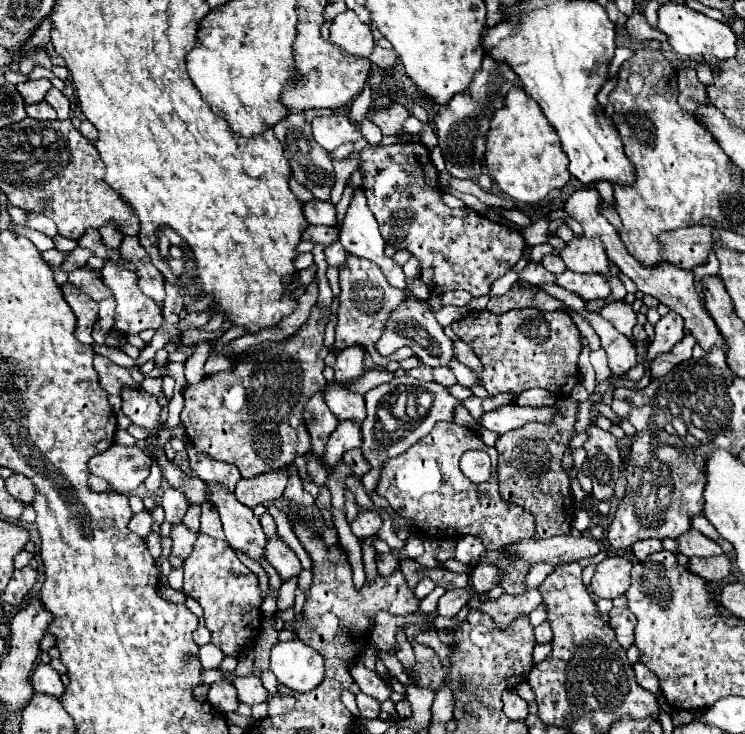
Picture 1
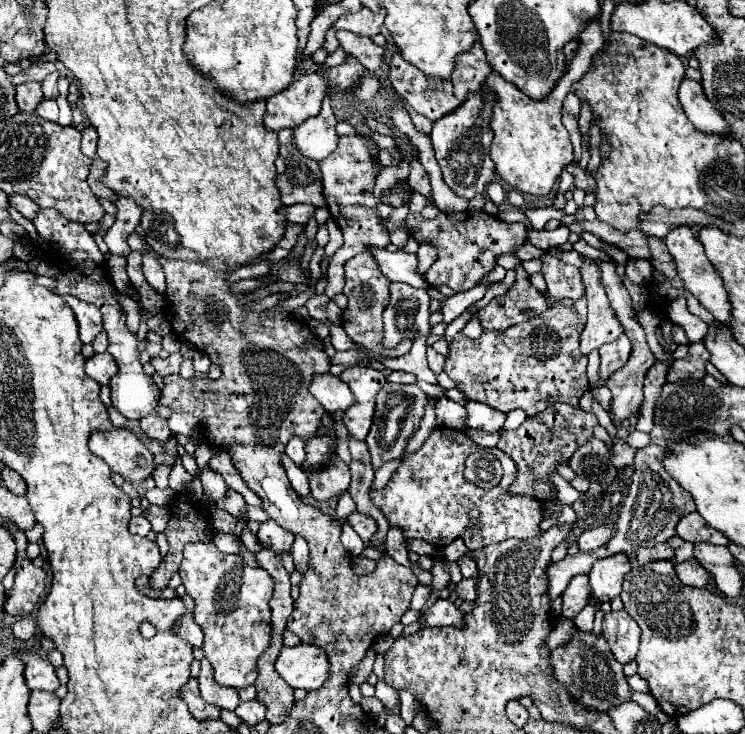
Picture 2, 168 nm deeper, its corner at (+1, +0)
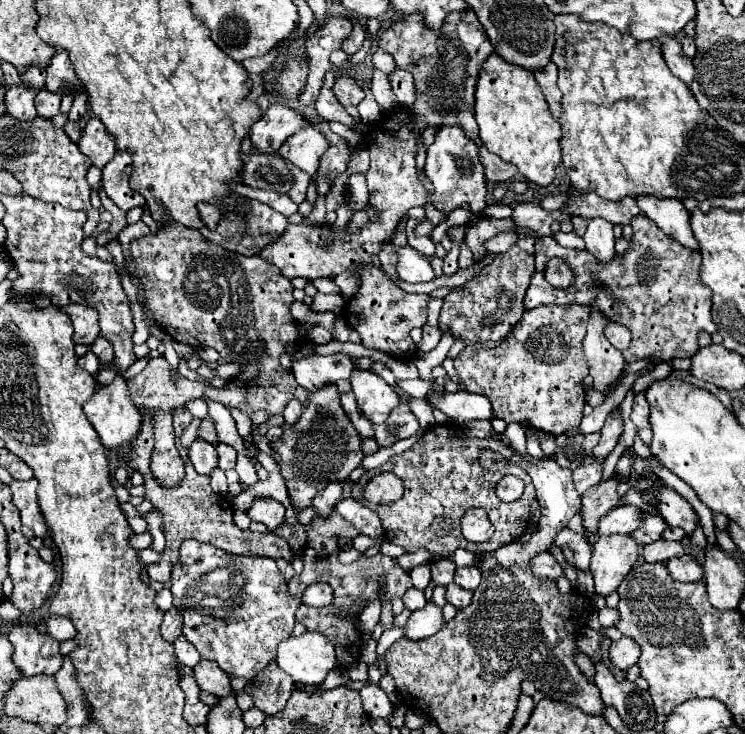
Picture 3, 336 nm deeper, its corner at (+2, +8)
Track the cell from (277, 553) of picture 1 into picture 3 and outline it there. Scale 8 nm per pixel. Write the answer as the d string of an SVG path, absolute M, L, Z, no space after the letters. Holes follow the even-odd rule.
M257 498L249 508L249 516L255 522L263 522L269 530L275 530L285 522L285 506L273 498Z

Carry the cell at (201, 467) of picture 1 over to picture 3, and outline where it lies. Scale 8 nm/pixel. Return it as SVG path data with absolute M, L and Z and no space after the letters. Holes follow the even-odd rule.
M217 442L215 444L215 448L217 448L217 456L219 456L219 460L217 460L217 466L221 468L221 470L229 470L229 468L235 468L235 450L233 450L233 446L229 446L229 444L223 444L223 442Z

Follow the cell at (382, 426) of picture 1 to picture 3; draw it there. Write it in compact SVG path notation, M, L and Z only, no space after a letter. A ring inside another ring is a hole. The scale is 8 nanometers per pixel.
M401 398L401 406L389 414L385 424L375 426L375 440L379 446L391 446L397 440L415 436L417 430L419 430L419 422L415 414L409 410L407 400Z

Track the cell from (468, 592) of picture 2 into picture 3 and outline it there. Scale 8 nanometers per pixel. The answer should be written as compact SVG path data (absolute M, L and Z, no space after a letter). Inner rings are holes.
M451 582L451 584L447 586L445 598L447 598L447 602L453 604L457 610L467 608L467 606L471 604L471 592L465 590L465 588L461 588L461 586L457 586L455 582Z

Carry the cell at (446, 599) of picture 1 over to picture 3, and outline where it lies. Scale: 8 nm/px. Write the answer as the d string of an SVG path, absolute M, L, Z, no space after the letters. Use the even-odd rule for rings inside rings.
M433 602L425 604L423 608L415 610L407 624L405 624L405 638L409 640L425 640L433 634L437 634L443 626L443 618L441 618L441 608L435 606Z

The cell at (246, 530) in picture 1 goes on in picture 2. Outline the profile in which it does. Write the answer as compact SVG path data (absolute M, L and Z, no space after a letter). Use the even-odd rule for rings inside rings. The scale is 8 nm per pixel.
M208 466L202 470L200 474L200 480L202 480L202 488L204 488L204 496L210 500L210 502L218 502L226 496L228 492L228 486L226 482L222 480L222 476L214 470L210 470Z

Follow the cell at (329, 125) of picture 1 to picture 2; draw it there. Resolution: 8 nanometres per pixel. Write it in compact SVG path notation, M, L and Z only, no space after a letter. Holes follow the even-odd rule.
M328 102L322 104L322 112L318 116L312 116L310 120L302 122L296 130L296 144L300 152L312 160L324 160L330 156L338 146L338 134L336 134L336 116Z

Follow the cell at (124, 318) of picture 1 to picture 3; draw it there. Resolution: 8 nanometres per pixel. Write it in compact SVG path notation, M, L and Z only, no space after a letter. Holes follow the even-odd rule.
M117 150L115 158L103 168L103 186L107 196L123 210L145 206L145 198L129 188L129 172L131 172L131 154Z

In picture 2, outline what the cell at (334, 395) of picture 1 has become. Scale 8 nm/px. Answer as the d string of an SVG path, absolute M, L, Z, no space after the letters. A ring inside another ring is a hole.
M332 374L314 376L310 384L310 392L330 414L338 410L344 412L346 408L350 408L350 404L354 404L354 394L350 392L350 388L338 376Z

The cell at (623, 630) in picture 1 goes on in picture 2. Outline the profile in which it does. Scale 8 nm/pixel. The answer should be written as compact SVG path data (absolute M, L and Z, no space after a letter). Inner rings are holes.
M624 610L604 614L602 634L606 636L606 640L610 644L610 650L614 652L614 656L620 664L626 664L626 662L634 660L634 656L638 652L640 628L630 618L630 614L626 614Z

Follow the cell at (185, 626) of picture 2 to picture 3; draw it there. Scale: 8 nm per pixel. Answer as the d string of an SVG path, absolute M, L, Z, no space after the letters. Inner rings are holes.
M171 608L169 612L165 612L163 624L161 624L161 634L165 640L175 642L181 636L181 626L183 626L183 618L181 612L177 608Z

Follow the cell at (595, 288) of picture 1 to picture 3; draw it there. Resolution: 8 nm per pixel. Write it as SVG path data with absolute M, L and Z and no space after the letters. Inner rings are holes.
M639 214L631 220L631 224L633 224L633 236L629 248L625 250L624 259L618 259L616 256L609 264L599 263L587 250L573 250L559 246L553 240L553 236L539 238L535 242L535 254L533 254L535 272L531 276L531 284L525 294L525 310L537 308L541 304L585 304L595 307L609 320L619 322L631 330L629 350L623 352L627 364L657 352L661 352L661 356L665 356L667 360L675 356L691 358L699 350L697 344L699 332L709 332L709 334L717 332L717 326L711 320L711 290L703 286L699 280L701 254L669 238L647 216ZM631 246L639 247L635 250ZM553 256L567 260L567 264L575 270L577 286L571 286L567 290L557 290L545 282L543 278L545 262ZM642 258L647 260L645 276L638 273L638 265ZM596 281L600 282L604 289L598 287Z

